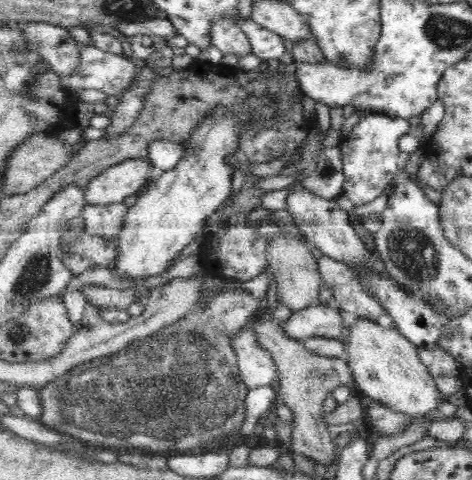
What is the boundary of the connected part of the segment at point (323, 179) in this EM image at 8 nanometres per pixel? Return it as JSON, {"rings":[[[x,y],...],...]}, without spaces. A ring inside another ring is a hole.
{"rings":[[[340,145],[323,147],[317,158],[314,170],[301,180],[301,186],[324,200],[334,199],[342,194],[345,181]]]}

